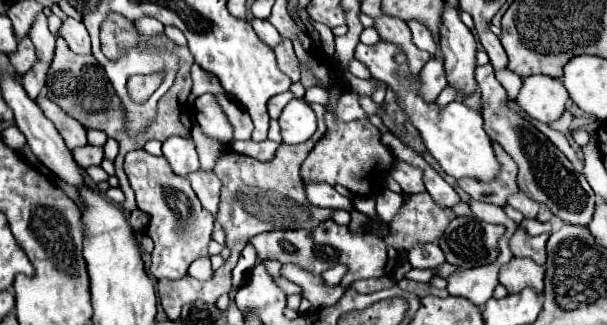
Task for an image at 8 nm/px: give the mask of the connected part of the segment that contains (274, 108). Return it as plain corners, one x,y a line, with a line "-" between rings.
286,91
284,94
276,94
270,102
268,102
268,112
270,112
270,118
278,118
280,112
284,110
284,106
294,98
294,94
291,91

